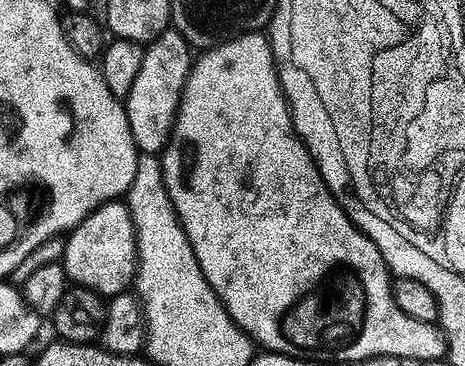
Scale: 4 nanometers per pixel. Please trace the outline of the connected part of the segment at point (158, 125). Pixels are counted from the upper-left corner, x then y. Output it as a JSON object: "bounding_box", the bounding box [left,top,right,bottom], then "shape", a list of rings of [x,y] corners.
{"bounding_box":[125,27,193,154],"shape":[[[169,27],[160,37],[156,37],[144,48],[141,71],[129,95],[125,98],[125,108],[131,134],[140,154],[162,154],[167,148],[167,140],[175,128],[175,117],[179,113],[179,100],[193,64],[193,50],[175,28]]]}

